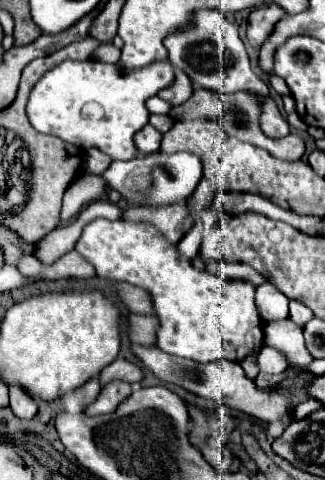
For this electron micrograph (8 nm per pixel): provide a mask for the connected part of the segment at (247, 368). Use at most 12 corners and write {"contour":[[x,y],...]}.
{"contour":[[263,343],[253,349],[243,361],[241,367],[247,377],[255,377],[259,373],[257,353]]}

